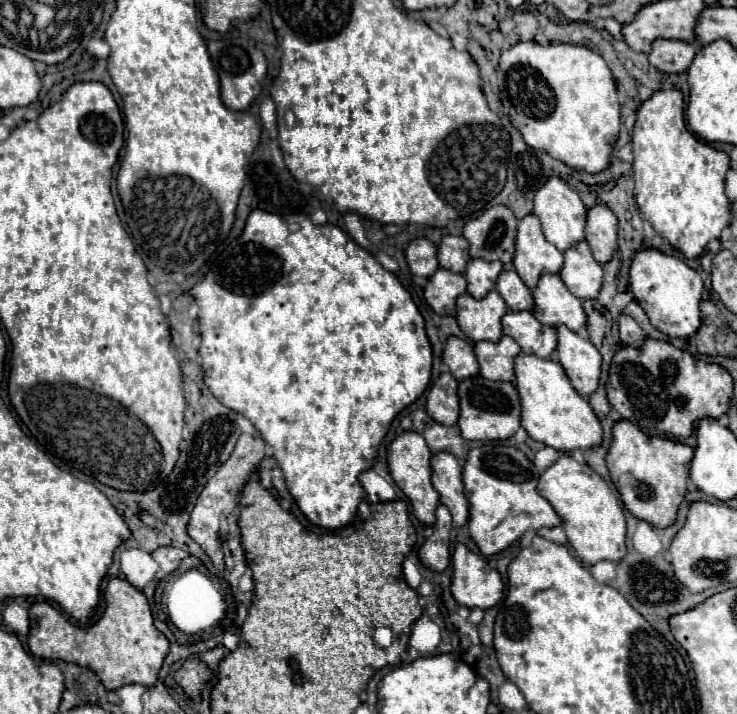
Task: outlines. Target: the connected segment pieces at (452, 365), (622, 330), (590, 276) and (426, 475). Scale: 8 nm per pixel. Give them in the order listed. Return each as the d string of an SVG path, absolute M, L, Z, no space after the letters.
M457 336L447 338L445 348L443 348L443 362L449 366L449 372L457 380L469 378L469 374L479 372L477 358L473 354L473 344L469 340L463 340Z
M621 314L617 324L619 324L619 336L621 336L621 342L623 344L641 346L641 342L645 340L645 332L639 328L639 324L631 316Z
M579 242L563 252L565 262L559 270L563 284L581 300L595 298L601 290L603 270L601 264L593 258L587 242Z
M401 432L395 436L395 440L387 448L387 466L395 480L395 484L403 490L403 494L411 500L413 514L423 524L435 522L435 506L439 504L439 494L431 486L431 466L429 466L431 450L425 444L423 436L417 432Z

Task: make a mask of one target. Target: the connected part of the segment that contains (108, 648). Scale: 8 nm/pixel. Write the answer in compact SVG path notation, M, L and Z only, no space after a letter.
M109 578L105 588L105 612L101 620L89 628L79 628L65 620L65 616L55 610L49 602L35 602L29 608L29 650L37 658L45 660L65 660L85 668L91 668L103 682L107 690L117 690L123 684L141 684L153 686L167 656L169 642L155 630L149 602L141 590L131 586L123 578Z

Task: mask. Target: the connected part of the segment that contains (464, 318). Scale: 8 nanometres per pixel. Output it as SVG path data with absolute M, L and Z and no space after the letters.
M491 290L485 298L477 300L469 294L461 294L457 298L457 312L455 318L459 322L461 332L471 342L497 342L501 338L501 316L507 312L505 300L499 292Z

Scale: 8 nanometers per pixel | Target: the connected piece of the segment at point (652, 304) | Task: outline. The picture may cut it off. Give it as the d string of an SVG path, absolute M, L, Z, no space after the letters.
M643 248L631 258L629 284L651 324L663 334L671 338L687 338L701 326L699 302L703 298L703 280L701 274L689 268L683 260L663 254L657 248Z

